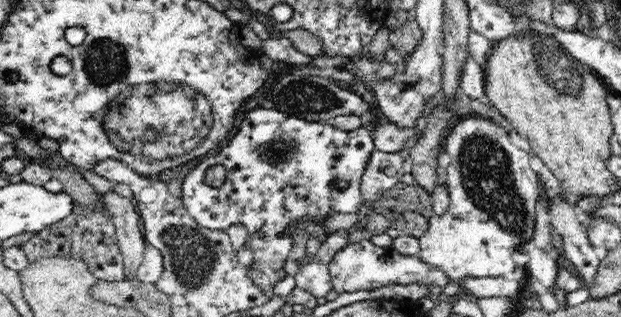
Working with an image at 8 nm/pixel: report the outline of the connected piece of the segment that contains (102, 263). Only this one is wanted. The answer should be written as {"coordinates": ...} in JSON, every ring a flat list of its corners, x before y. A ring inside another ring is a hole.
{"coordinates":[[74,203,73,213,67,219,38,231,27,242,21,243,21,248,29,263,38,262,41,258,51,256,73,256,87,262,87,267,99,279,107,281,121,281,124,279,123,254,118,245,116,229,111,218,106,216,102,209,87,209]]}

